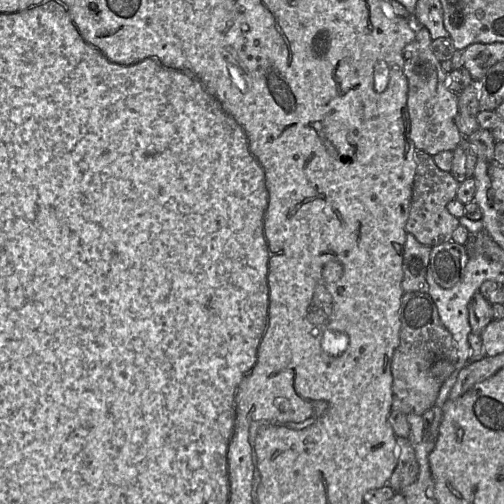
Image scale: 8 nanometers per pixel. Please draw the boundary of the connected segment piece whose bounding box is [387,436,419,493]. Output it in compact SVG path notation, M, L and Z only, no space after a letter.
M396 436L397 465L387 483L395 493L411 485L418 477L419 464L414 448L407 438Z

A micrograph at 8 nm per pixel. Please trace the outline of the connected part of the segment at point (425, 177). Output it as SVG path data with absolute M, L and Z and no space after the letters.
M415 150L414 160L415 177L406 232L412 234L421 244L433 248L451 241L453 232L460 225L458 218L448 211L448 204L456 198L460 183L450 172L439 169L433 157L425 151Z

